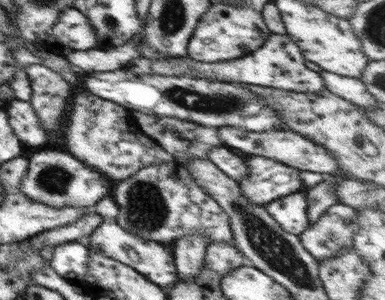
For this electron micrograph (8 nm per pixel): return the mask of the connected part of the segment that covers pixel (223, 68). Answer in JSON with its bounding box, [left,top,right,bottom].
[124,34,326,93]

